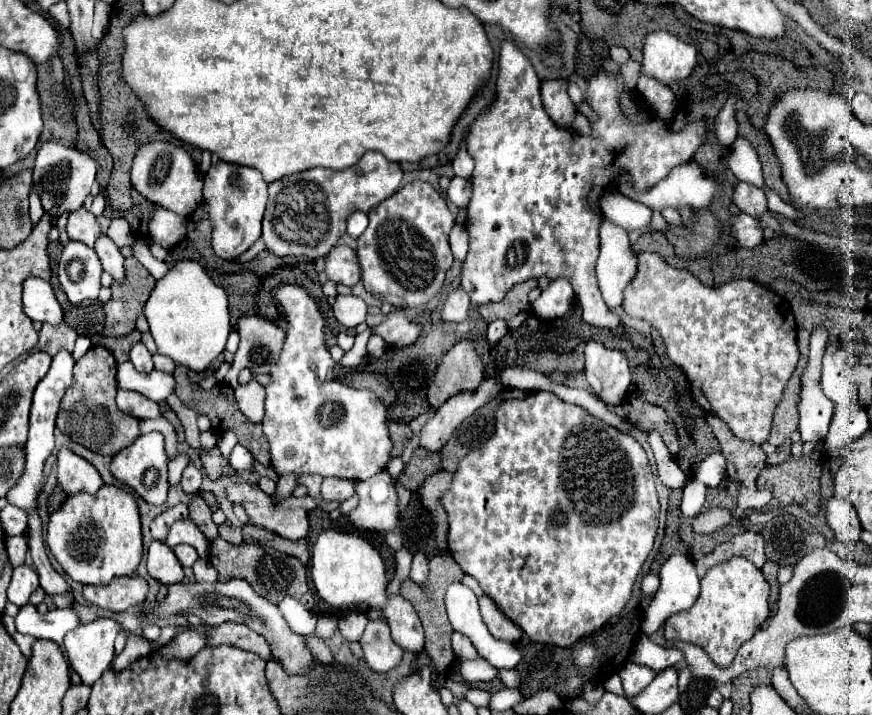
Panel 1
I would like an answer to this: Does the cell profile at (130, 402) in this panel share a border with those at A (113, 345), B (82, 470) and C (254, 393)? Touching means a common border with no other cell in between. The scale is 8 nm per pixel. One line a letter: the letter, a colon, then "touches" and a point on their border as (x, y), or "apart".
A: apart
B: apart
C: apart

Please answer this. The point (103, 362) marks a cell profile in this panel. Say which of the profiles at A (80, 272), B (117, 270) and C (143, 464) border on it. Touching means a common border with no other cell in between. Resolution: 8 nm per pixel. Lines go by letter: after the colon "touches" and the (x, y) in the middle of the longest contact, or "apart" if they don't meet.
A: apart
B: apart
C: touches (126, 446)

